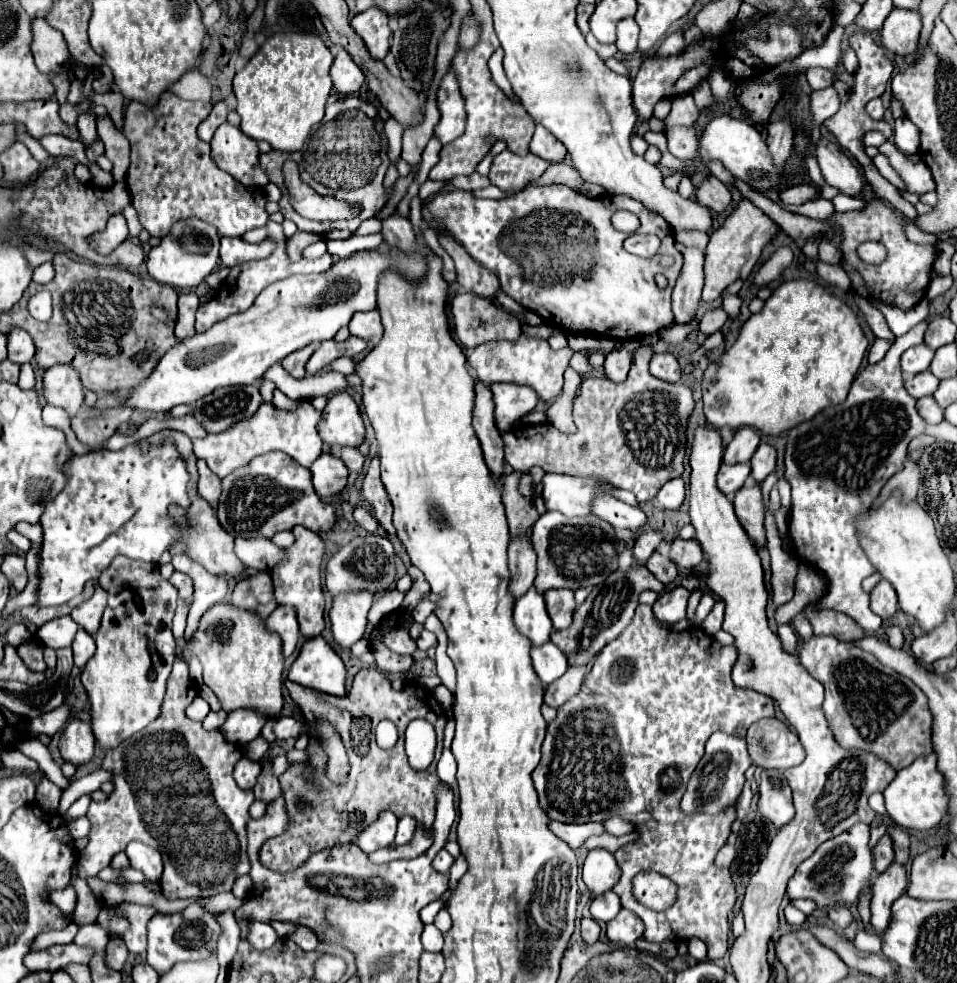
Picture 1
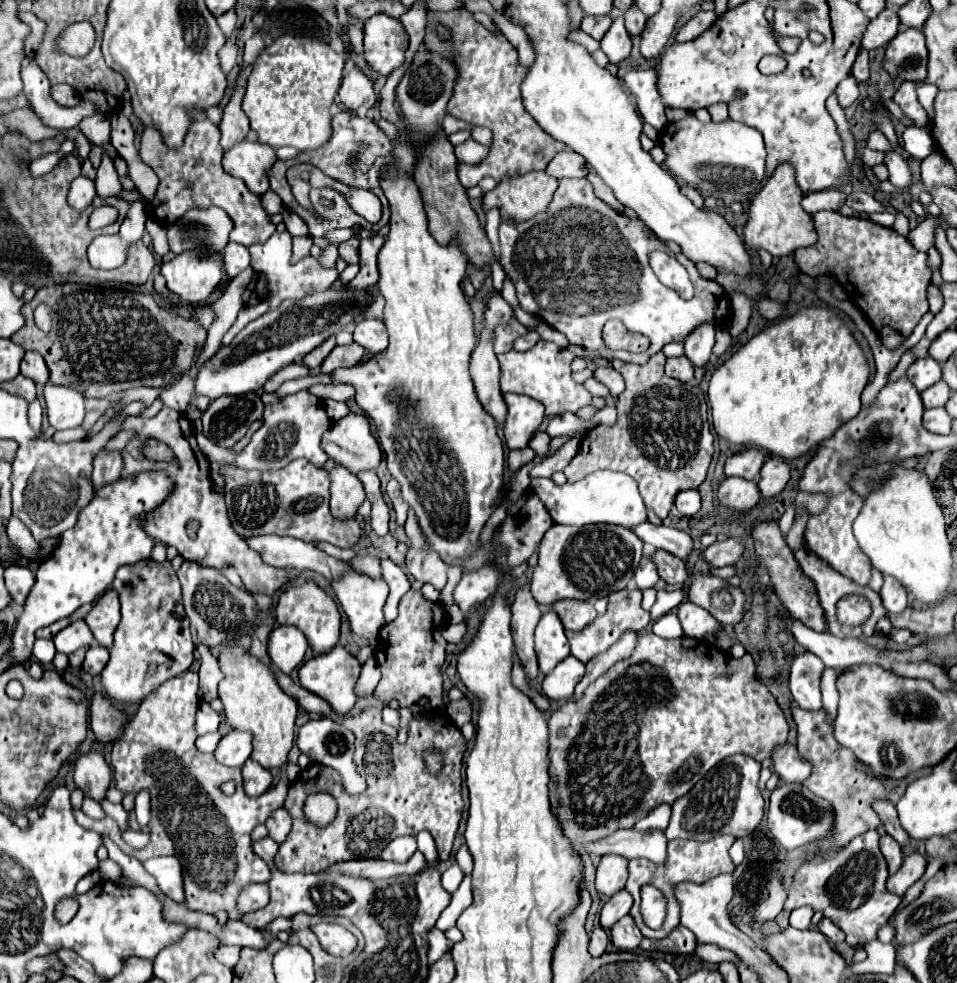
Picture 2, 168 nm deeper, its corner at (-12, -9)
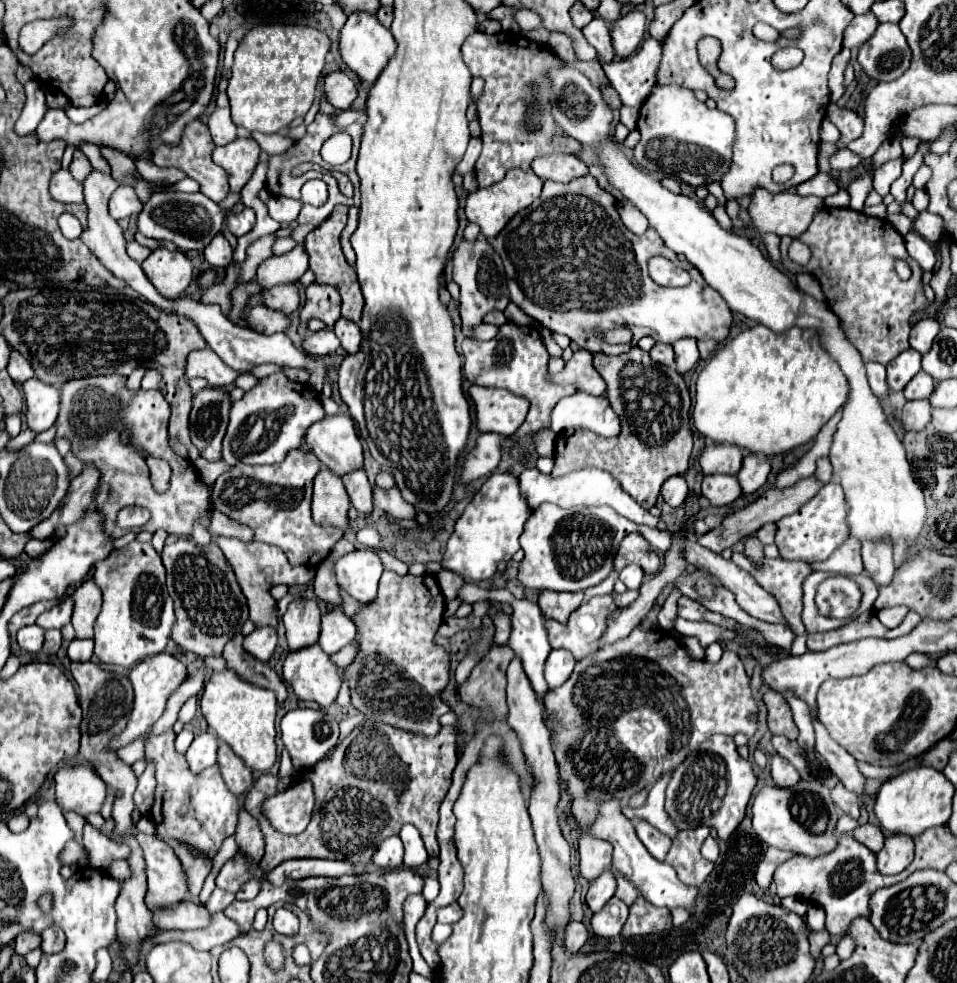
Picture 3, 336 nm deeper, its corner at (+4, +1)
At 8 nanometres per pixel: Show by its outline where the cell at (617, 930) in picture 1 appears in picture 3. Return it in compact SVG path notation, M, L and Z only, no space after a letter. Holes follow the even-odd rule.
M614 896L600 912L592 916L592 930L596 936L614 938L620 934L626 918L628 918L628 906Z

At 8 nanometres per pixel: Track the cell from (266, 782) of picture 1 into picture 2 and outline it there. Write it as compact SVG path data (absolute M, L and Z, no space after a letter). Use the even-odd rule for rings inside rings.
M278 808L268 820L266 820L266 828L268 828L268 836L282 844L290 832L290 826L292 826L292 820L288 818L288 812L284 812L284 808Z

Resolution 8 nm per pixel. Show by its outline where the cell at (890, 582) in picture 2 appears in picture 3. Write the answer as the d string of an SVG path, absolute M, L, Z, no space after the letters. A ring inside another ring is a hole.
M864 542L862 544L862 560L864 570L876 582L876 586L888 586L894 576L894 560L892 560L892 546L888 542Z

